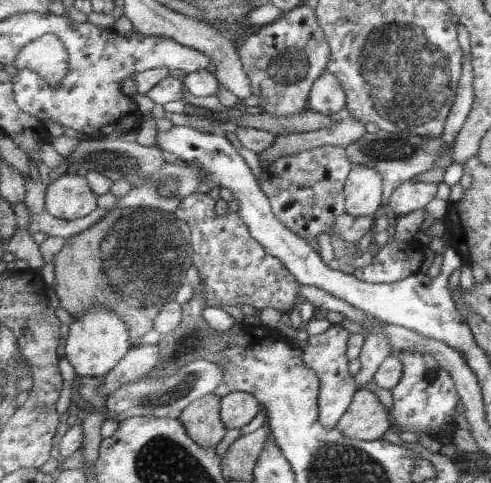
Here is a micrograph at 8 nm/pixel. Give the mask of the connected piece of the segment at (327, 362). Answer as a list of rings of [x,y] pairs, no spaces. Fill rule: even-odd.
[[[333,324],[324,333],[313,335],[309,338],[308,345],[304,348],[304,358],[308,367],[317,372],[322,380],[322,392],[320,395],[321,422],[330,429],[337,429],[341,419],[355,400],[361,390],[357,380],[349,370],[349,336],[351,332],[342,325]]]

